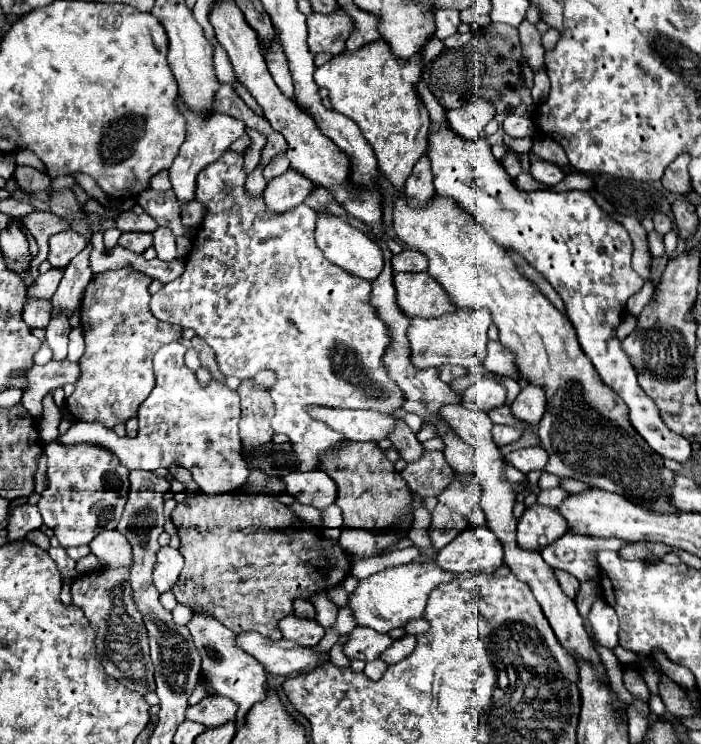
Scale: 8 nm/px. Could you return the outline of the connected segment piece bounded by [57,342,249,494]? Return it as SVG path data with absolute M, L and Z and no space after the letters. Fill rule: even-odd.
M169 342L157 350L153 356L153 366L155 366L155 380L157 386L153 392L147 396L147 400L139 406L139 434L134 438L118 437L112 429L106 428L99 423L73 422L71 428L65 434L57 436L59 444L65 446L75 446L81 442L89 442L95 446L103 446L109 452L113 452L123 466L129 470L157 470L157 468L169 468L173 462L179 462L183 468L187 468L199 486L201 492L205 494L223 494L223 492L233 492L241 488L249 476L249 468L245 466L241 458L241 438L239 438L239 428L237 422L241 418L241 408L239 408L239 394L223 382L211 380L209 386L201 386L195 378L195 372L189 370L183 362L183 354L187 348L181 342Z

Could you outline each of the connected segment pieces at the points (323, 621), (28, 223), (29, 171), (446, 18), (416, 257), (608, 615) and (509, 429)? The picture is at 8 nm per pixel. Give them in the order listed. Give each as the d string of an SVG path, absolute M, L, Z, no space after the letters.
M319 592L319 594L315 594L315 596L311 598L311 602L313 602L315 610L317 610L315 620L317 620L323 628L331 628L333 622L335 622L335 618L337 618L337 608L335 608L333 602L327 598L327 594L325 594L325 592Z
M35 212L29 214L29 218L23 218L23 226L35 236L37 244L39 244L39 254L35 258L37 264L41 264L43 260L47 260L47 242L53 234L69 230L69 222L51 214L51 212Z
M17 166L15 168L15 180L19 184L21 190L37 194L37 192L45 192L51 188L51 180L47 174L31 168L31 166Z
M437 10L435 24L437 24L437 38L443 40L447 36L453 36L459 26L459 10Z
M403 250L391 258L393 272L423 272L427 270L427 258L419 250Z
M597 600L589 614L587 614L587 622L591 626L593 632L593 640L605 648L615 648L619 642L617 632L619 632L619 620L615 610L611 610L611 606L607 606L603 600Z
M495 424L493 426L493 438L495 438L497 446L511 444L511 442L519 440L521 434L523 434L521 428L515 428L515 426L503 426L503 424Z

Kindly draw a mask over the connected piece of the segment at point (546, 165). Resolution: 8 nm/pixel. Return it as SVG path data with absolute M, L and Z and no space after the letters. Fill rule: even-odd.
M535 160L531 164L531 176L547 186L555 186L557 182L561 182L565 178L565 172L553 164L553 162L545 162L545 160Z

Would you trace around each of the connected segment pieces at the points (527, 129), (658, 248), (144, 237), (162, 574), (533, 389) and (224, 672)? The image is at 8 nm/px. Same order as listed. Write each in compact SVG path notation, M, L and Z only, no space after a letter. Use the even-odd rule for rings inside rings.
M507 116L503 120L503 130L511 138L533 136L533 122L529 118L523 118L523 116Z
M653 230L648 233L647 239L649 250L653 257L658 258L665 254L663 236Z
M123 232L119 238L119 246L141 254L149 246L153 246L153 236L151 234L139 234L139 232Z
M163 546L159 550L159 562L155 564L155 586L159 592L169 592L175 582L179 580L179 574L183 570L183 556L179 550L171 546Z
M525 386L511 404L511 414L519 422L529 426L535 426L539 422L543 410L545 410L545 402L543 402L543 390L539 390L539 386Z
M193 614L187 628L191 630L193 642L201 654L203 676L207 678L207 682L211 682L217 694L231 698L239 706L237 724L241 724L247 710L267 696L267 674L263 666L259 666L259 662L255 662L255 658L251 658L249 654L243 654L243 650L235 646L235 632L225 628L211 614Z

